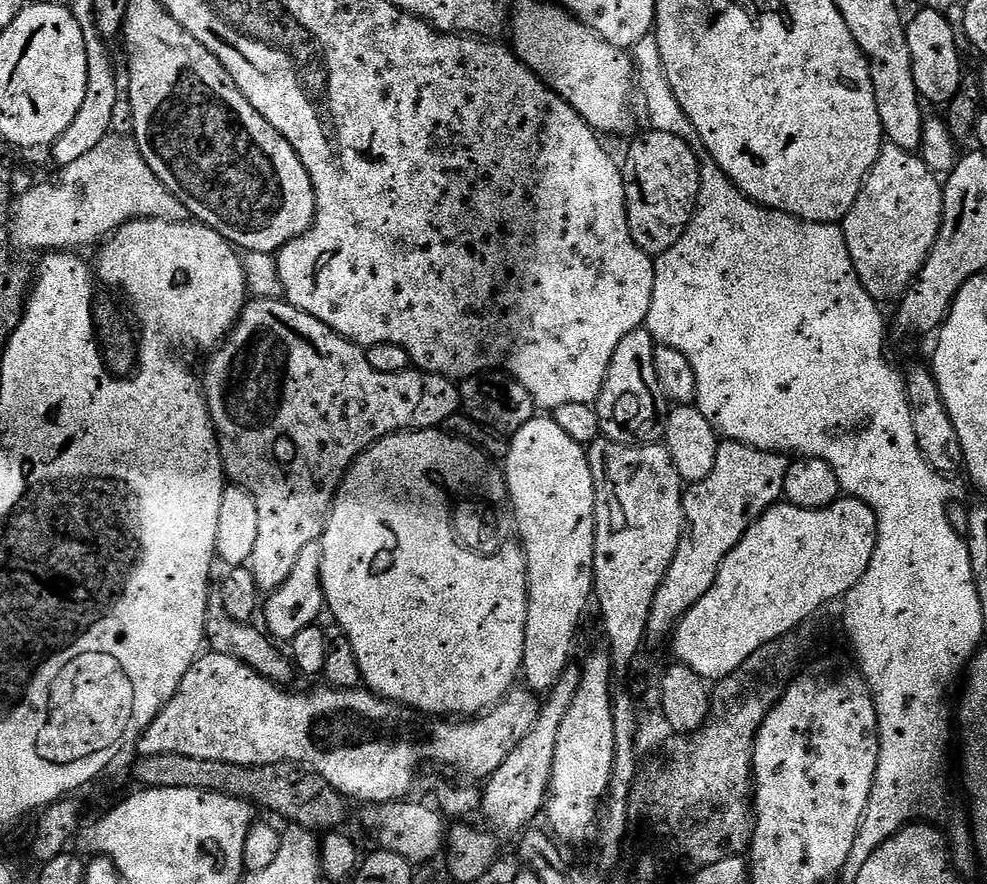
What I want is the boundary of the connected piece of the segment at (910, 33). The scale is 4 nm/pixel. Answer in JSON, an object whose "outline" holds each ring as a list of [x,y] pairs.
{"outline":[[[923,7],[919,11],[912,20],[909,19],[905,27],[915,86],[927,103],[930,101],[944,106],[951,103],[964,81],[956,34],[945,18],[947,15],[939,9]]]}

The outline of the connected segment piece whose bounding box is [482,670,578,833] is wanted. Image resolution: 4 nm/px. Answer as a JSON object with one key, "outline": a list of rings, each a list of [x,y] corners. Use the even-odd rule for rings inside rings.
{"outline":[[[569,670],[560,677],[560,681],[551,688],[547,695],[548,705],[543,705],[537,715],[536,723],[524,736],[522,742],[502,762],[497,772],[487,777],[485,788],[482,788],[482,809],[484,816],[496,828],[504,832],[523,833],[528,823],[536,815],[543,813],[552,787],[552,771],[554,758],[558,750],[558,730],[562,726],[562,718],[566,718],[566,710],[576,693],[578,676]]]}

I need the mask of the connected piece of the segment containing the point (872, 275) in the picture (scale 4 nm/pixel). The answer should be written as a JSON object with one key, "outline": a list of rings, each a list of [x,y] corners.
{"outline":[[[885,143],[879,157],[868,172],[863,189],[854,206],[842,221],[847,249],[850,250],[864,289],[878,302],[899,299],[911,287],[932,252],[944,218],[944,193],[939,177],[925,166],[924,160],[915,153],[906,152],[893,144]]]}

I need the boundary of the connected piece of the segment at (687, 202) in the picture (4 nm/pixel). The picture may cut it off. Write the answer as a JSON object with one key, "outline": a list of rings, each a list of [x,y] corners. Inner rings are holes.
{"outline":[[[655,130],[649,131],[649,136],[644,136],[632,149],[628,152],[628,160],[632,163],[632,176],[625,179],[624,189],[628,198],[628,225],[632,230],[632,237],[636,245],[644,252],[649,254],[659,254],[661,252],[668,252],[672,247],[678,243],[688,230],[688,225],[692,223],[693,215],[696,211],[696,199],[700,197],[700,170],[702,167],[702,160],[699,160],[697,149],[690,147],[682,136],[675,136],[674,134],[666,134],[665,132],[658,132]]]}

